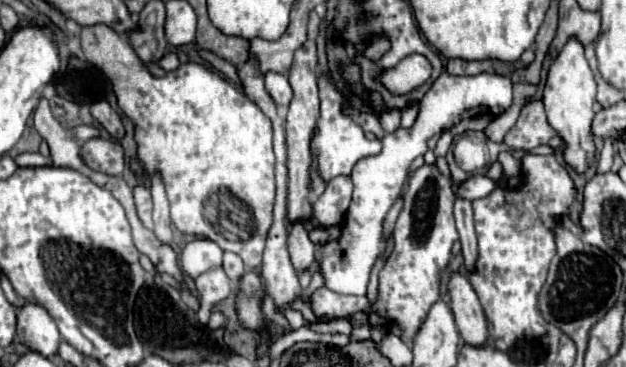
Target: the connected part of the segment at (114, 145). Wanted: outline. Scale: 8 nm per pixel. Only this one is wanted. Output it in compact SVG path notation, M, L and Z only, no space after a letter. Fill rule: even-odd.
M112 137L88 139L80 147L80 157L90 169L106 173L106 175L122 175L124 165L126 165L124 147L120 141Z

